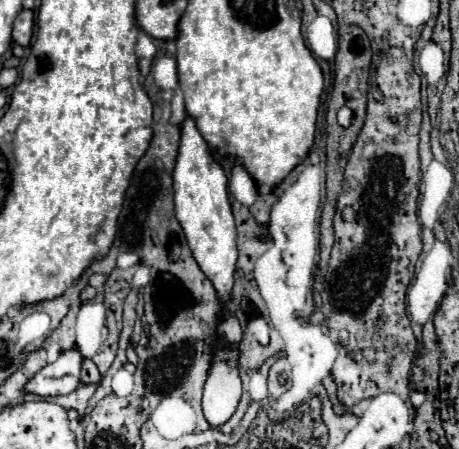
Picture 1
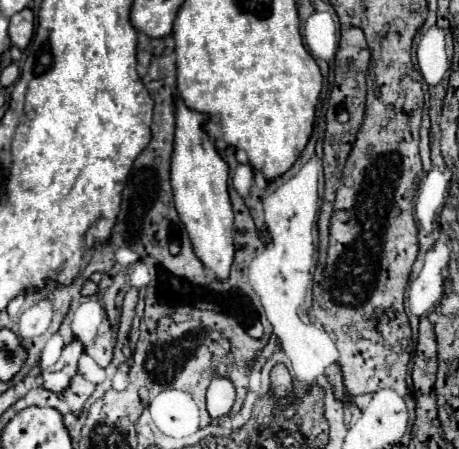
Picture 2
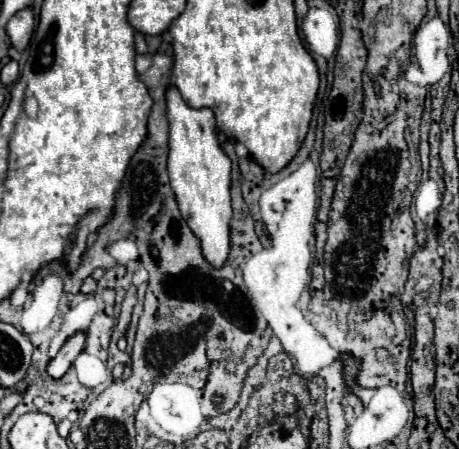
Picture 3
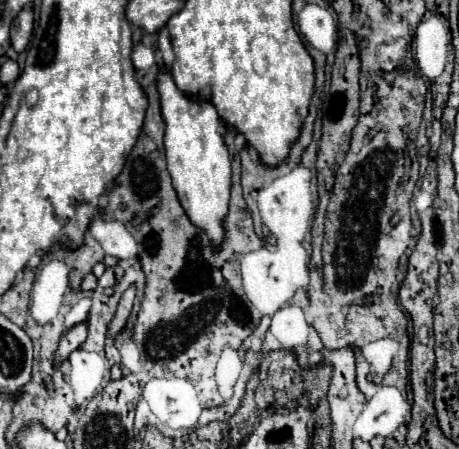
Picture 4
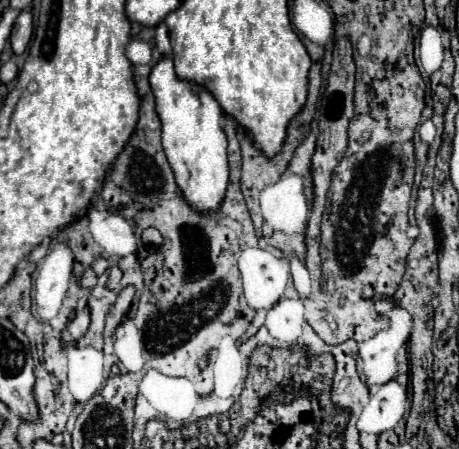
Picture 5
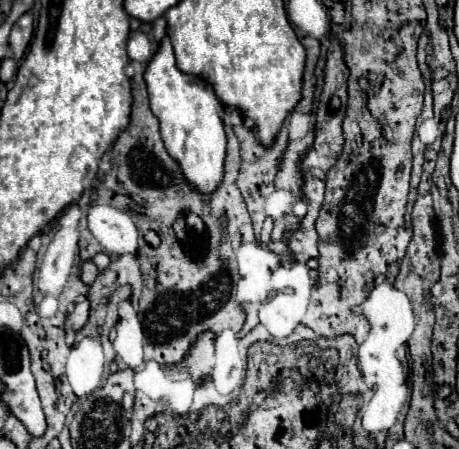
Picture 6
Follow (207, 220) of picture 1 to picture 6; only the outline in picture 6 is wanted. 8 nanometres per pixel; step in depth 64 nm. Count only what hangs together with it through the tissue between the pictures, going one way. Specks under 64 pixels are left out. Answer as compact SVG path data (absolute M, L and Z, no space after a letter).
M168 36L162 40L158 52L148 62L144 80L148 84L150 108L160 120L160 134L168 154L180 164L184 180L196 192L208 196L216 192L220 180L224 180L224 156L226 156L226 134L222 126L224 106L216 98L210 84L204 80L184 74L176 68L174 52Z

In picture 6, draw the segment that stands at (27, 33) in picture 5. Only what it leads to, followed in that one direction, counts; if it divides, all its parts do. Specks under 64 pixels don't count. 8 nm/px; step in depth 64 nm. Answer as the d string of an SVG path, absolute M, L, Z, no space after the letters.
M26 12L24 16L20 16L20 20L12 26L12 32L10 32L10 46L16 60L24 56L26 46L30 44L32 32L34 32L34 20L32 20L32 14Z

